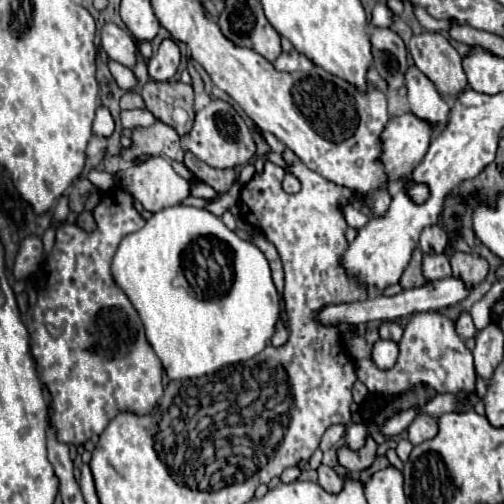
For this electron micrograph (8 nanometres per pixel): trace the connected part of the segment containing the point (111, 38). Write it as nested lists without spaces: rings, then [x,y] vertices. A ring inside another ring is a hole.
[[[105,24],[101,30],[101,46],[109,54],[111,60],[127,68],[135,68],[139,60],[139,48],[135,40],[131,38],[131,34],[125,32],[123,28],[115,24]]]

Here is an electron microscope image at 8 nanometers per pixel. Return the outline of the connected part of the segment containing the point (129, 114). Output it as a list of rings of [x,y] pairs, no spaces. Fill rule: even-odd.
[[[125,110],[121,112],[121,126],[135,128],[135,126],[153,126],[155,118],[149,110]]]

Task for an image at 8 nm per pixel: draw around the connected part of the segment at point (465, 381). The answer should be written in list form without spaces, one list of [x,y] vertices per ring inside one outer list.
[[[419,312],[411,318],[399,342],[397,362],[391,370],[379,370],[373,360],[359,360],[357,378],[369,388],[369,392],[379,392],[379,394],[401,394],[421,382],[429,384],[439,394],[475,390],[473,356],[467,350],[465,342],[457,336],[455,324],[439,312]]]

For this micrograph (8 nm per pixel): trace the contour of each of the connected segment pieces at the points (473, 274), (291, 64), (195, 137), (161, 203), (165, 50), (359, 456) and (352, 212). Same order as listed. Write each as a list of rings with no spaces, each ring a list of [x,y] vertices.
[[[453,252],[451,256],[451,268],[453,276],[461,278],[465,286],[477,286],[487,276],[489,264],[477,256],[477,254],[465,254],[465,252]]]
[[[291,50],[291,52],[281,52],[279,58],[273,62],[273,66],[283,72],[295,72],[295,70],[311,70],[313,62],[307,56],[299,54],[297,50]]]
[[[211,100],[205,108],[197,112],[193,130],[181,138],[181,146],[185,150],[191,150],[199,160],[207,162],[213,168],[243,166],[255,156],[255,142],[251,138],[251,130],[247,128],[241,114],[225,100]]]
[[[155,156],[139,166],[129,166],[117,174],[117,182],[149,212],[175,206],[189,196],[189,180],[183,180],[163,156]]]
[[[165,38],[161,42],[157,54],[151,58],[151,62],[147,66],[149,78],[155,82],[165,82],[165,80],[173,78],[177,68],[179,68],[179,60],[181,60],[179,46],[171,38]]]
[[[367,436],[367,442],[363,448],[359,450],[351,450],[347,444],[343,444],[339,450],[337,450],[337,460],[343,468],[347,468],[349,472],[361,472],[363,468],[367,468],[375,456],[377,456],[377,444],[371,436]]]
[[[347,206],[345,208],[345,220],[347,220],[347,224],[351,226],[351,228],[363,228],[365,226],[365,222],[369,220],[369,216],[359,208],[359,206]]]

